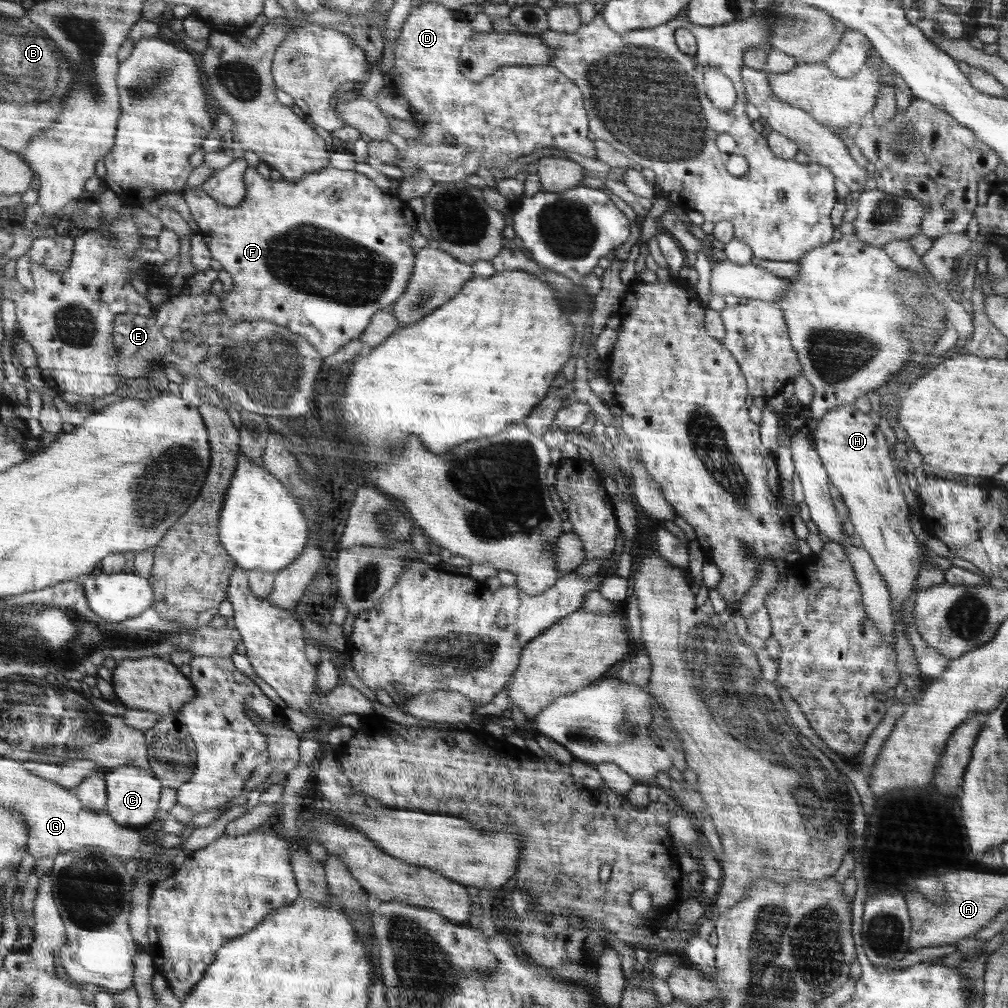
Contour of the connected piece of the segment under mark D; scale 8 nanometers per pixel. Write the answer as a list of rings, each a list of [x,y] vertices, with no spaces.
[[[422,2],[416,8],[411,10],[411,13],[406,17],[404,21],[402,30],[399,36],[397,36],[395,44],[393,44],[393,55],[394,55],[394,66],[392,69],[396,69],[399,77],[401,78],[401,84],[394,88],[394,92],[398,96],[404,96],[406,98],[406,104],[409,106],[409,111],[413,116],[414,125],[418,127],[418,130],[422,132],[422,137],[417,140],[419,143],[427,145],[439,145],[439,144],[464,144],[470,149],[469,153],[466,153],[464,157],[464,162],[461,167],[467,176],[474,174],[478,168],[484,166],[484,168],[490,168],[490,166],[498,166],[500,170],[504,170],[512,160],[532,152],[535,148],[540,148],[541,146],[549,146],[552,148],[562,149],[564,151],[578,152],[587,156],[588,158],[597,158],[597,152],[594,148],[594,142],[588,138],[588,117],[586,114],[584,96],[581,94],[581,89],[573,80],[566,78],[562,71],[559,71],[557,67],[552,65],[514,65],[514,66],[501,66],[494,74],[487,76],[484,80],[472,82],[470,79],[465,78],[464,74],[461,74],[458,66],[458,57],[460,54],[460,47],[463,45],[467,38],[475,31],[470,25],[470,20],[463,15],[452,16],[448,14],[446,7],[438,4],[436,2]]]

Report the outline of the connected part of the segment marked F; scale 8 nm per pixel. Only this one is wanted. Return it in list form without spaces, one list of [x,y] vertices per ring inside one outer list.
[[[327,166],[314,174],[307,174],[298,182],[288,182],[284,179],[275,181],[265,179],[256,169],[251,169],[251,174],[246,171],[246,186],[249,186],[248,196],[238,206],[222,204],[217,198],[206,191],[204,186],[196,186],[184,191],[184,198],[191,206],[192,216],[196,219],[200,234],[206,236],[206,242],[211,246],[213,257],[219,260],[223,268],[232,274],[234,288],[225,295],[225,311],[234,322],[258,322],[268,321],[276,326],[284,326],[294,334],[306,338],[320,352],[322,358],[332,356],[350,341],[360,337],[369,327],[370,322],[379,311],[389,309],[396,304],[407,292],[408,282],[414,274],[416,258],[414,250],[410,248],[410,236],[418,230],[416,226],[416,214],[408,206],[408,201],[396,200],[386,196],[376,184],[355,170],[340,170],[337,167]]]

